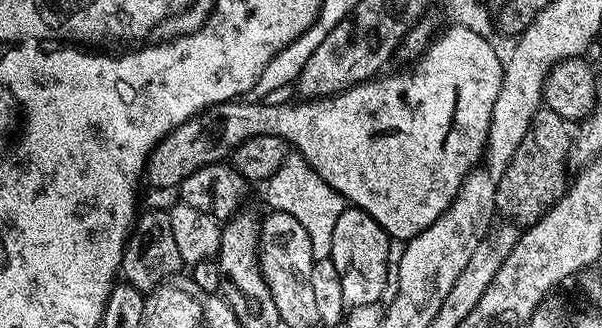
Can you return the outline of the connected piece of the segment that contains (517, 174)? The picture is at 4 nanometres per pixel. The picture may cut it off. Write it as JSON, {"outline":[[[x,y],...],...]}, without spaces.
{"outline":[[[541,107],[533,115],[529,131],[525,131],[525,139],[521,139],[521,147],[517,147],[495,196],[496,210],[507,216],[504,218],[513,219],[516,226],[534,225],[564,192],[569,173],[567,177],[563,164],[573,149],[573,133],[567,129],[568,122],[549,108]]]}

